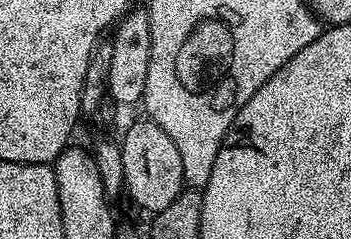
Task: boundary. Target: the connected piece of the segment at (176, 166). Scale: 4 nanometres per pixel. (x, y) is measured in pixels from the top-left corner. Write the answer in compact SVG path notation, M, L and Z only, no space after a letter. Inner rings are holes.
M141 117L125 131L125 139L120 140L123 157L123 177L128 198L133 198L143 210L156 213L167 209L171 201L185 187L183 177L183 157L175 149L175 141L159 125L148 117Z

